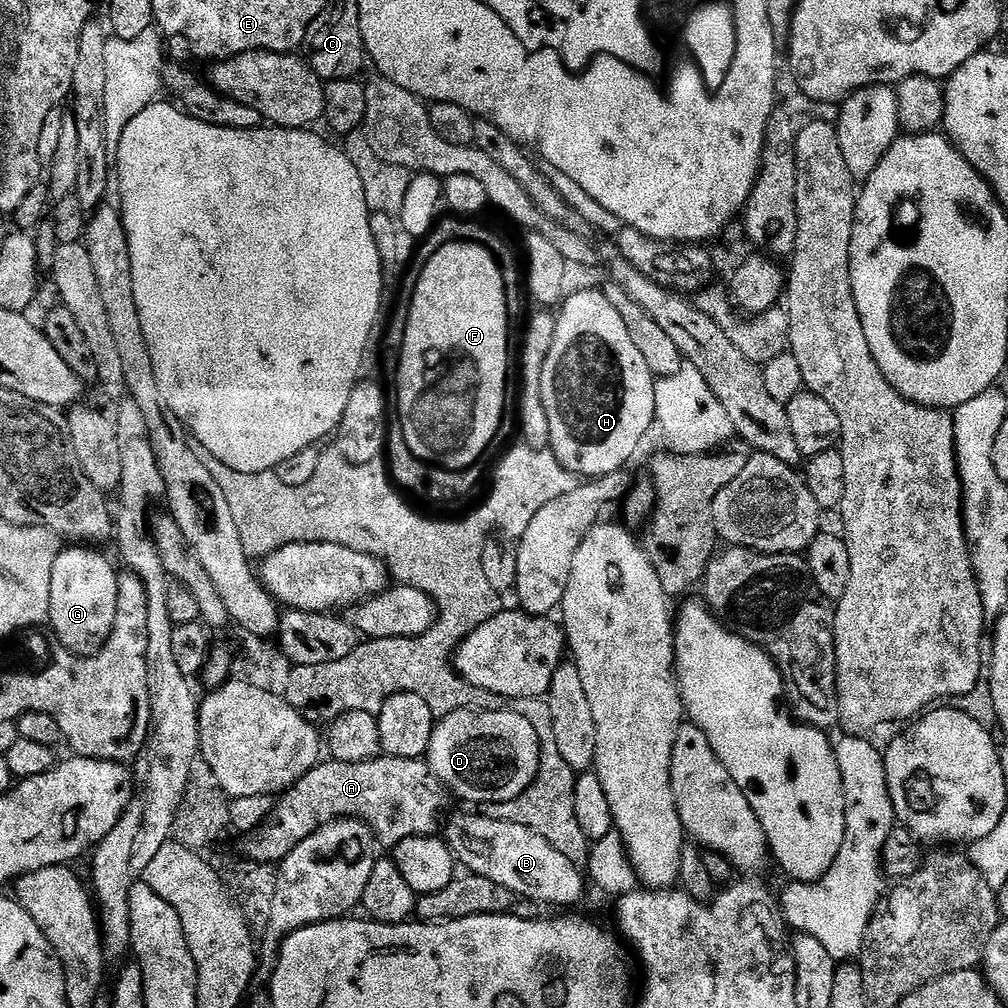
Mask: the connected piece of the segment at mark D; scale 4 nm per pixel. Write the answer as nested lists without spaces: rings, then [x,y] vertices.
[[[461,710],[451,712],[433,727],[426,763],[453,797],[461,796],[462,799],[469,800],[477,806],[501,804],[518,798],[531,789],[540,769],[540,743],[534,726],[526,722],[522,714],[514,714],[511,710],[503,712]]]

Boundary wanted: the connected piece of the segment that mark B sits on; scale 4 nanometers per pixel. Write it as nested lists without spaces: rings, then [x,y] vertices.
[[[476,816],[447,817],[442,836],[448,849],[473,876],[490,878],[498,886],[506,886],[517,898],[541,900],[544,904],[576,904],[584,896],[586,876],[564,852],[548,841],[547,835],[534,834],[526,825],[502,822]]]

